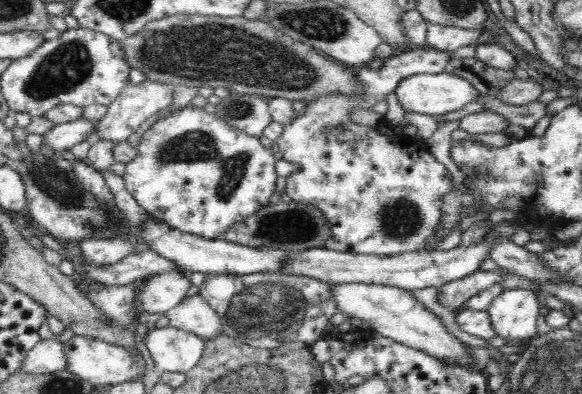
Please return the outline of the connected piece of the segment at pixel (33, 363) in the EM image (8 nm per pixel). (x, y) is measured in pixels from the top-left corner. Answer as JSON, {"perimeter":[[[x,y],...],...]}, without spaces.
{"perimeter":[[[47,339],[33,347],[19,368],[19,373],[53,374],[65,371],[67,356],[65,348],[59,339]]]}

